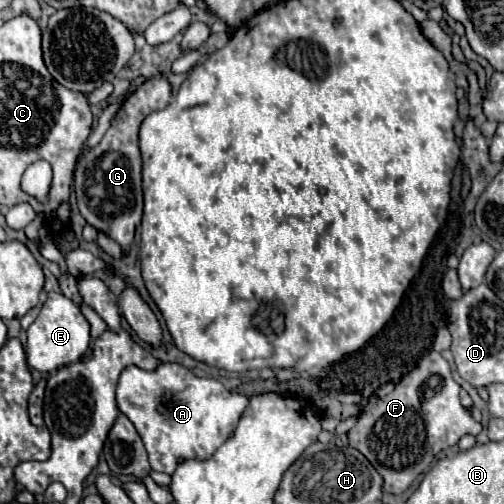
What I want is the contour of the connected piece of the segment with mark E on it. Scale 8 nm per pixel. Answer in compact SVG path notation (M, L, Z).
M47 293L47 299L37 315L37 319L27 329L27 363L29 367L49 373L63 365L79 361L91 343L89 323L79 311L79 307L67 299L63 293Z

